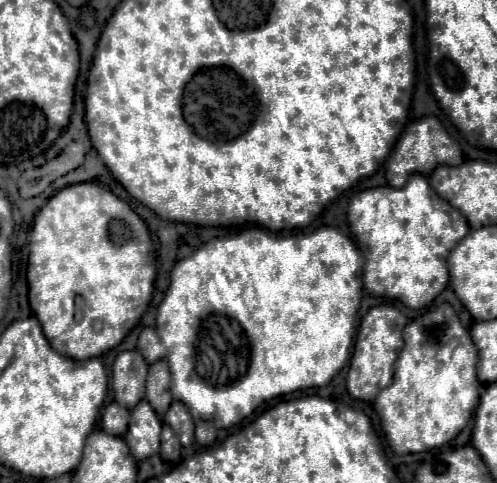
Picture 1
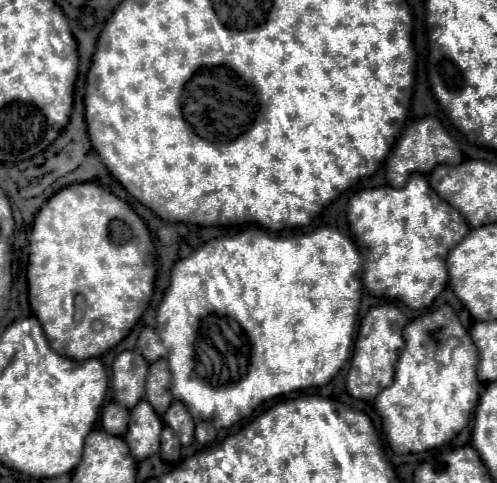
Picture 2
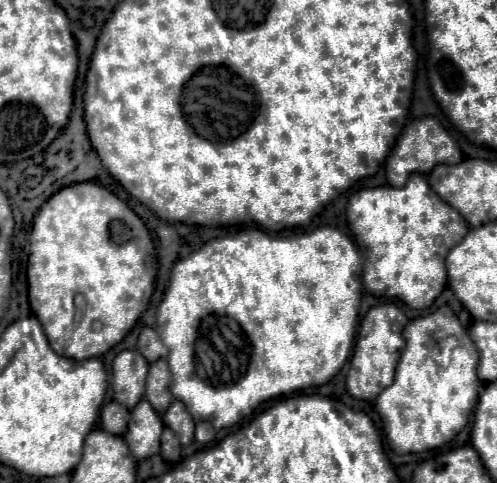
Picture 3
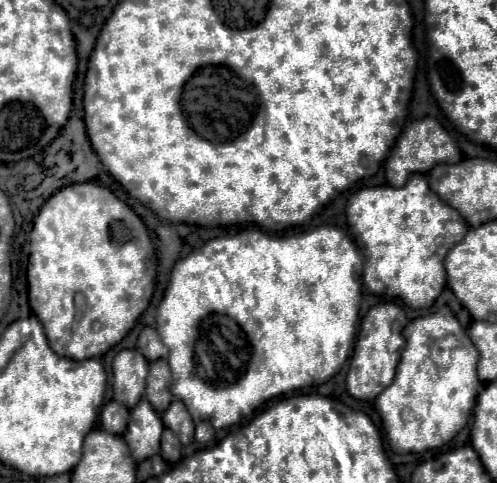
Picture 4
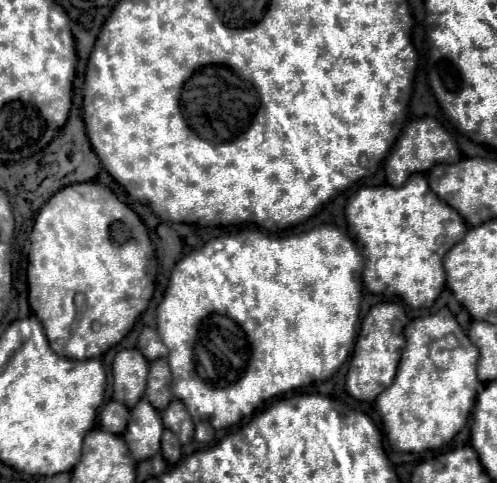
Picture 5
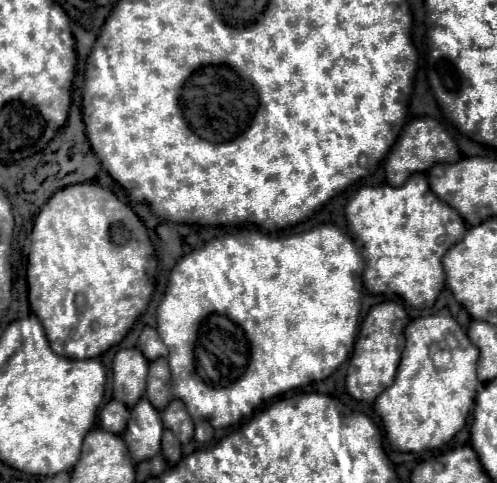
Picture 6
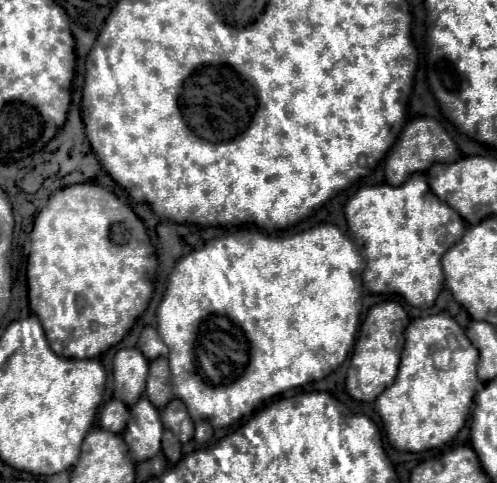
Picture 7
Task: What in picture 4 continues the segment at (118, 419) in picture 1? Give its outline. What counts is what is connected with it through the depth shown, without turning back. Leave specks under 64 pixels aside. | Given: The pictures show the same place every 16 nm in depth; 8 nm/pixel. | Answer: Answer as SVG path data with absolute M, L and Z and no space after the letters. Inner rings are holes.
M114 400L108 402L100 412L100 424L110 434L122 434L126 430L128 418L130 418L128 408L124 408L122 404L116 404Z

